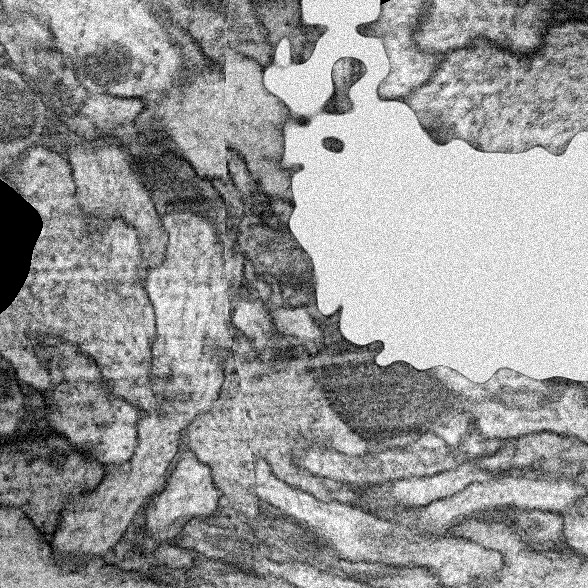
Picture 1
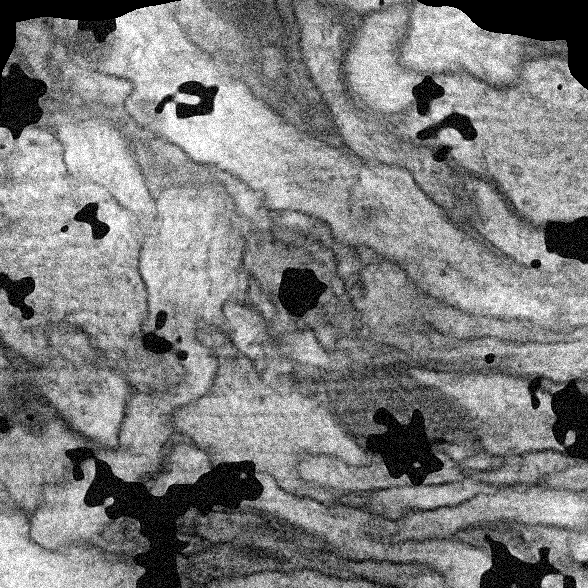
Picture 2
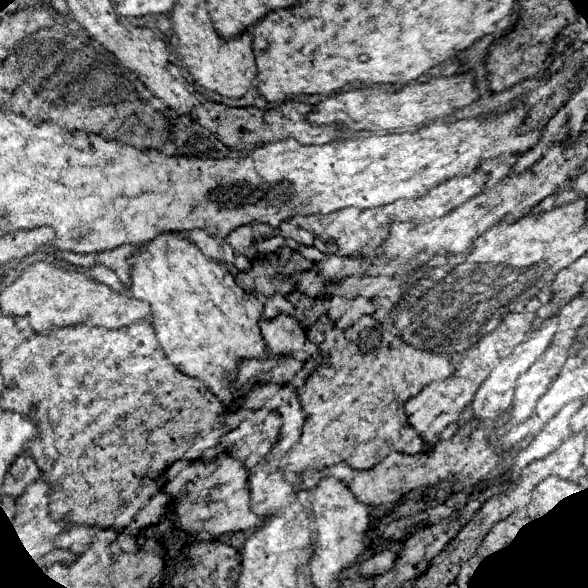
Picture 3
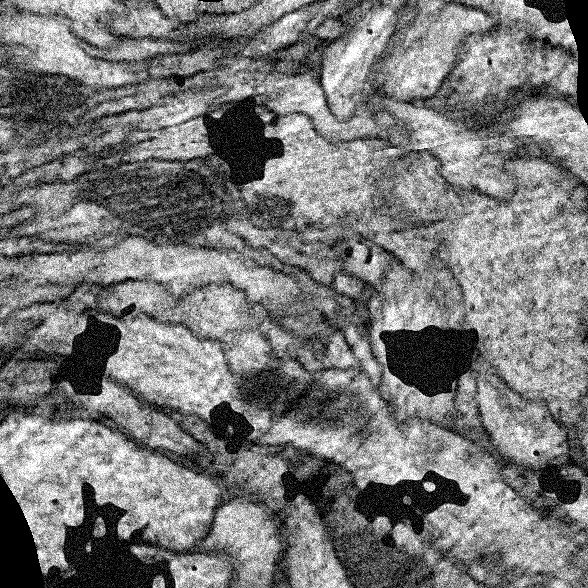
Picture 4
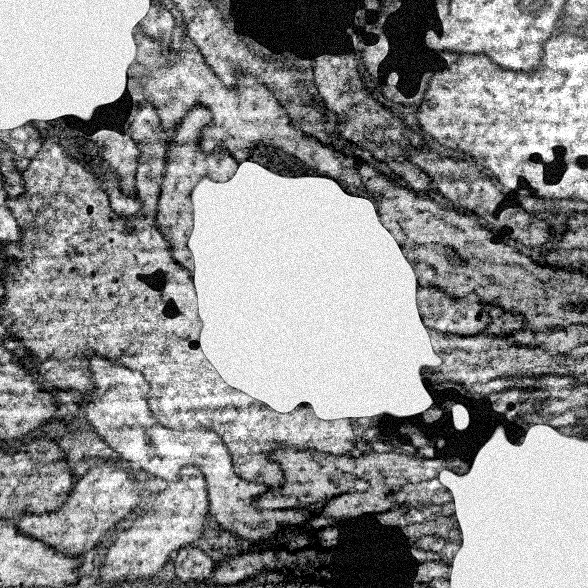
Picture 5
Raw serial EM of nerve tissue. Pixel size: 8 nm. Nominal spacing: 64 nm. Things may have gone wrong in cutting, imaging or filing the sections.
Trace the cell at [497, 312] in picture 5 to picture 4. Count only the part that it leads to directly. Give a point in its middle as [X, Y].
[85, 297]

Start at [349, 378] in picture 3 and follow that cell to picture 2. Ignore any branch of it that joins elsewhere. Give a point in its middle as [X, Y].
[250, 426]

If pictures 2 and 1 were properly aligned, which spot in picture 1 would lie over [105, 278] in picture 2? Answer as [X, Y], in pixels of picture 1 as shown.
[114, 302]

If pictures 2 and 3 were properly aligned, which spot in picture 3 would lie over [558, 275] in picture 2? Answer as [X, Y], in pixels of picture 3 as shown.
[488, 99]

